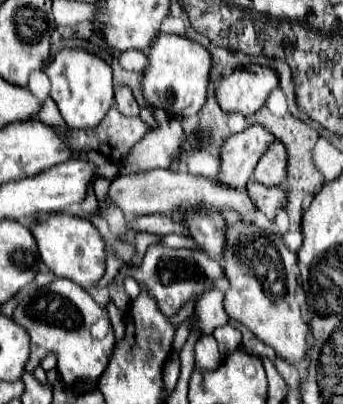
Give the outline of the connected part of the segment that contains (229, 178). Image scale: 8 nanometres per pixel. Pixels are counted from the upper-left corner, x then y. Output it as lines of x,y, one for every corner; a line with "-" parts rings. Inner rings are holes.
251,124
243,132
229,136
229,140
225,140
221,148
223,166
219,180
225,180
225,184
229,186
245,188
245,184
253,176
259,158
275,140
277,138
261,124

